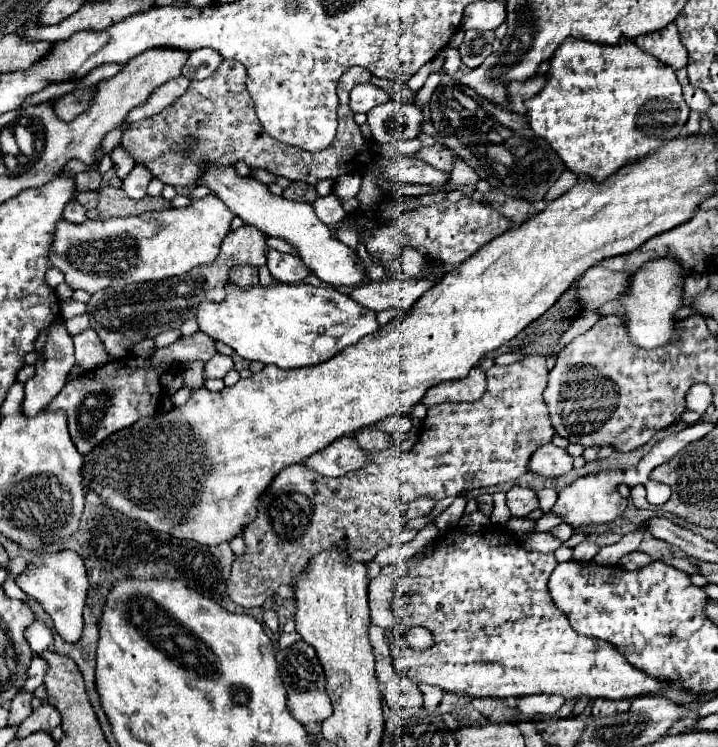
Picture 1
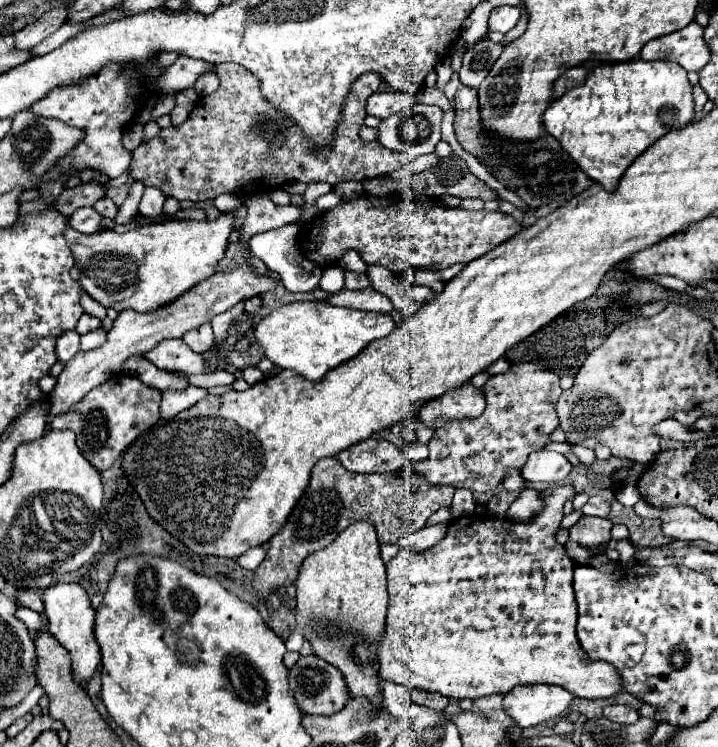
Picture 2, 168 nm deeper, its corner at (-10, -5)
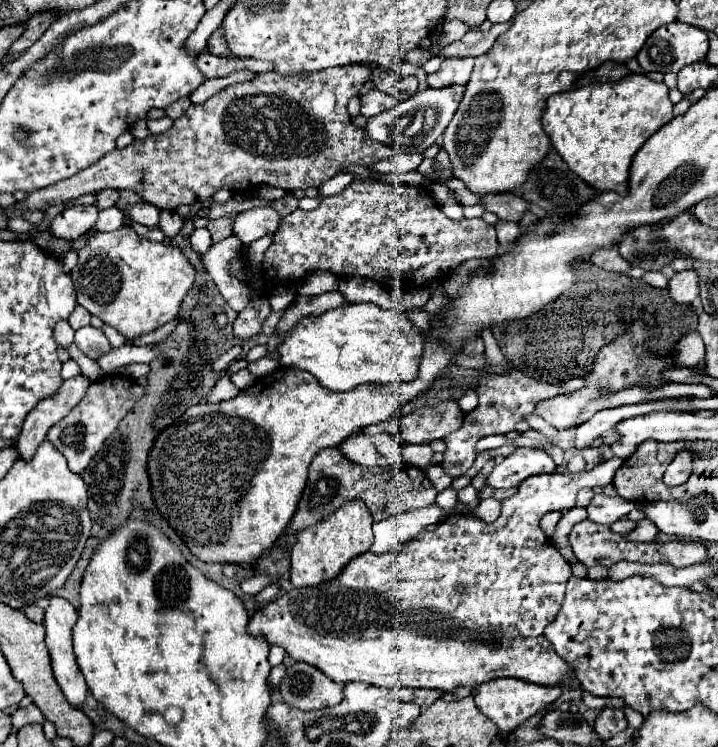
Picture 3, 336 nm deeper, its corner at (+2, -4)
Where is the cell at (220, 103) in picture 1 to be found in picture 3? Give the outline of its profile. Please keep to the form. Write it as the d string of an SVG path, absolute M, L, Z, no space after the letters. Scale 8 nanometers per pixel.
M350 64L342 68L328 68L316 74L308 74L308 78L296 78L296 82L288 82L288 78L280 78L280 74L264 72L256 74L250 80L226 86L224 90L216 92L204 104L190 104L190 108L174 120L172 128L164 134L150 134L144 140L134 140L124 150L114 150L96 162L94 166L82 170L80 174L60 180L48 188L34 190L28 194L20 204L22 208L36 208L44 210L58 202L66 202L72 198L80 198L86 194L98 194L100 190L114 188L114 190L132 190L142 196L144 202L158 206L160 210L176 210L180 204L198 204L212 198L216 190L230 190L230 192L244 192L250 186L270 184L282 190L296 190L296 188L310 188L320 186L328 178L338 172L344 172L350 166L364 166L376 164L380 158L394 156L394 148L382 146L372 142L364 130L358 130L348 112L346 104L352 96L360 96L362 86L370 80L370 68L362 64Z

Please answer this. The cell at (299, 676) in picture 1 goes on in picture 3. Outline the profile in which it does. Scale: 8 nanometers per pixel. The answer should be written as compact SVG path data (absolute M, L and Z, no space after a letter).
M296 662L280 682L280 698L298 710L322 710L342 700L344 684L336 684L322 670L306 662Z

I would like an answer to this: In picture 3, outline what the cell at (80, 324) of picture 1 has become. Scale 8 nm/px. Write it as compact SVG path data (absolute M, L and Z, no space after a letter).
M76 306L74 312L70 314L68 322L70 322L70 326L72 326L74 330L78 330L78 328L82 328L82 326L88 326L88 324L90 324L90 312L84 310L84 306Z

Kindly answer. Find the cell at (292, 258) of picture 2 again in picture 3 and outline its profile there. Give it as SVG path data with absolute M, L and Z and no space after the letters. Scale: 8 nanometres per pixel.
M272 206L252 208L240 212L234 220L234 236L242 240L244 246L260 240L262 236L274 236L280 226L280 216Z

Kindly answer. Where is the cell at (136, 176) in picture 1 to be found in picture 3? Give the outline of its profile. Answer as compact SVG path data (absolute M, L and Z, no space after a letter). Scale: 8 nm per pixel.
M138 202L138 204L132 204L128 208L128 216L134 222L144 224L148 228L156 228L158 226L158 214L160 214L160 210L156 210L156 206L152 206L148 202Z

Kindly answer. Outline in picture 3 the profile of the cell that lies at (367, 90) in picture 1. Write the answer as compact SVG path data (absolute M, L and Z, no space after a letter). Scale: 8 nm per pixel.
M372 90L372 92L366 92L364 96L360 96L360 112L362 116L366 118L372 118L376 114L382 114L384 110L390 110L394 108L398 102L386 94L386 92L380 92L380 90Z

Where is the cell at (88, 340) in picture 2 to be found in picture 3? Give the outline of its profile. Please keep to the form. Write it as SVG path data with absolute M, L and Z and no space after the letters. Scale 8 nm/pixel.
M86 326L86 328L80 328L74 336L74 344L92 360L98 360L102 358L104 354L112 352L112 346L108 342L108 338L104 336L102 330L94 328L94 326Z

